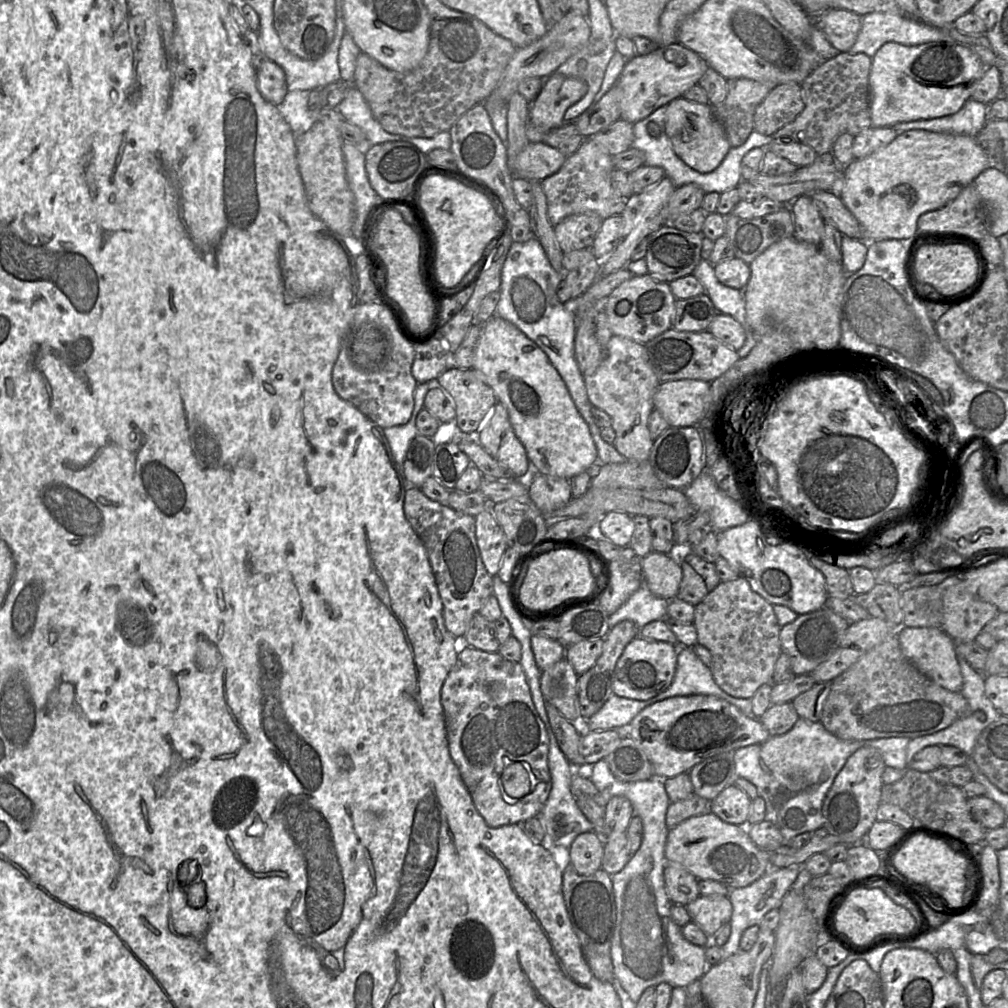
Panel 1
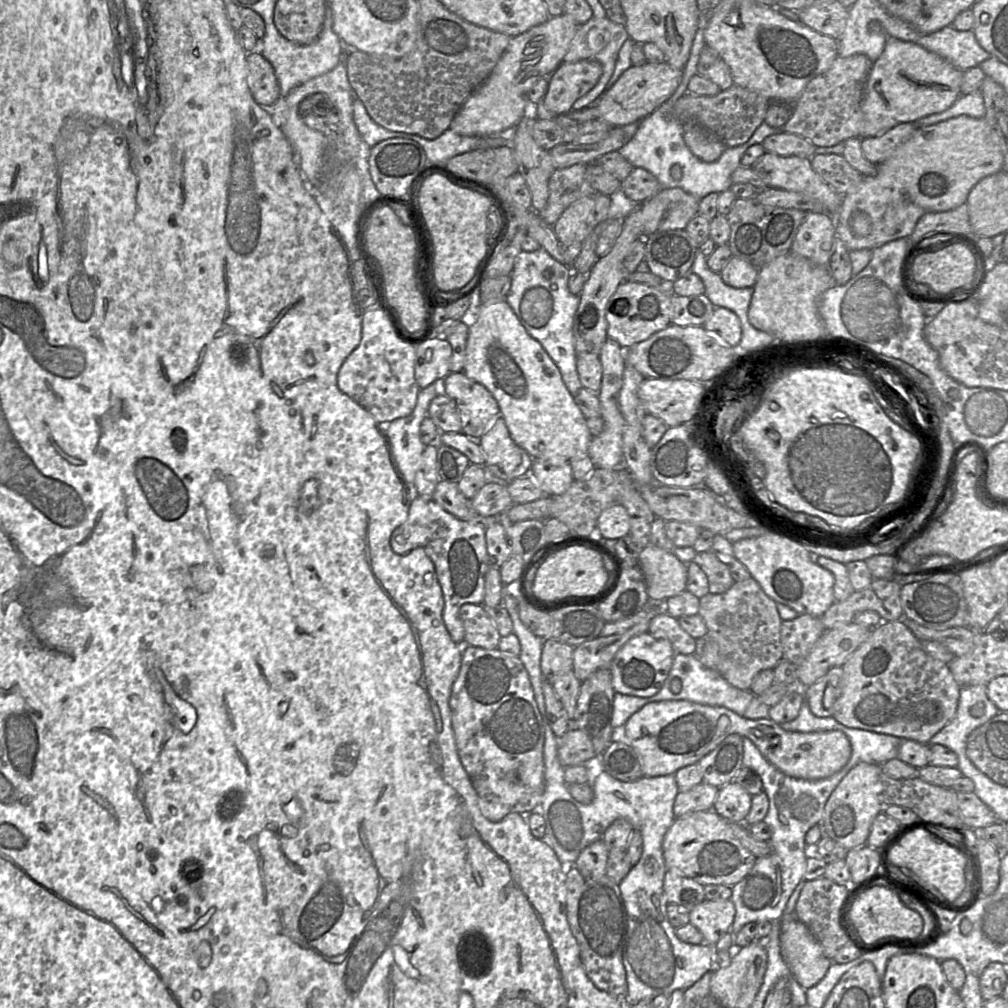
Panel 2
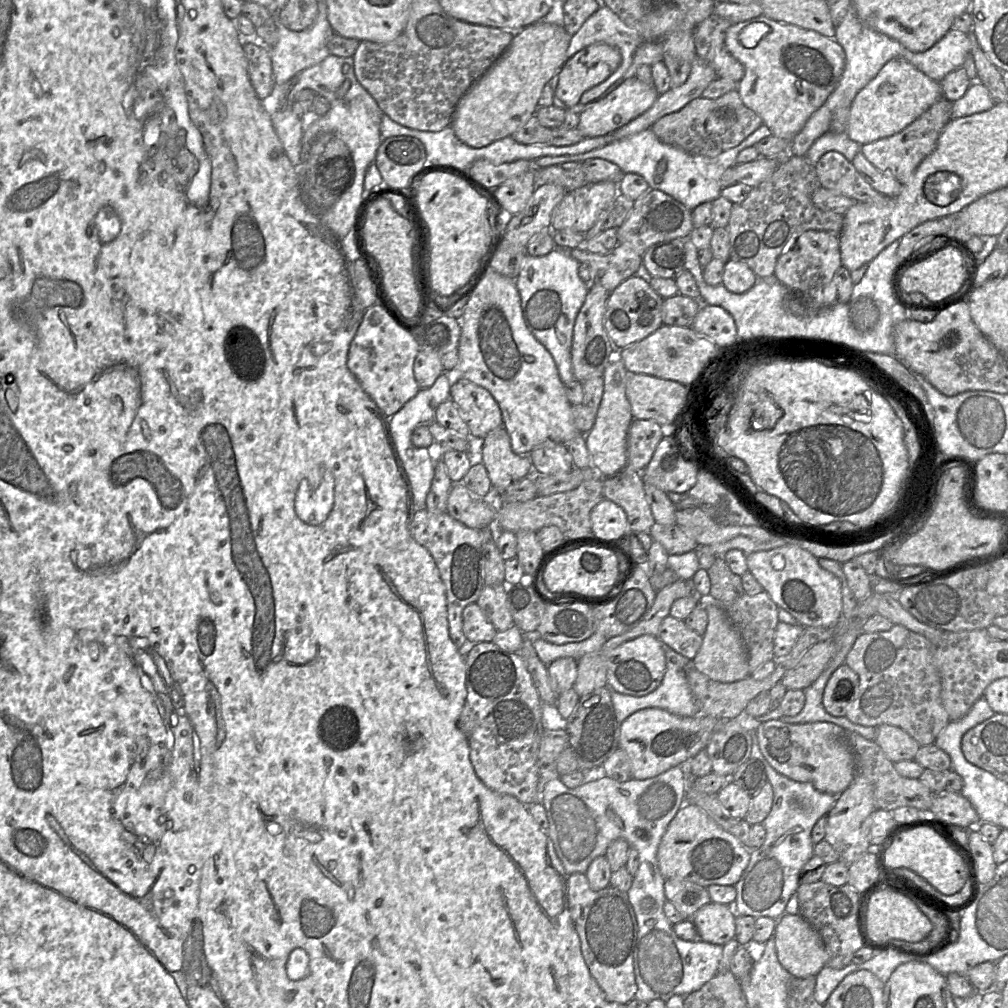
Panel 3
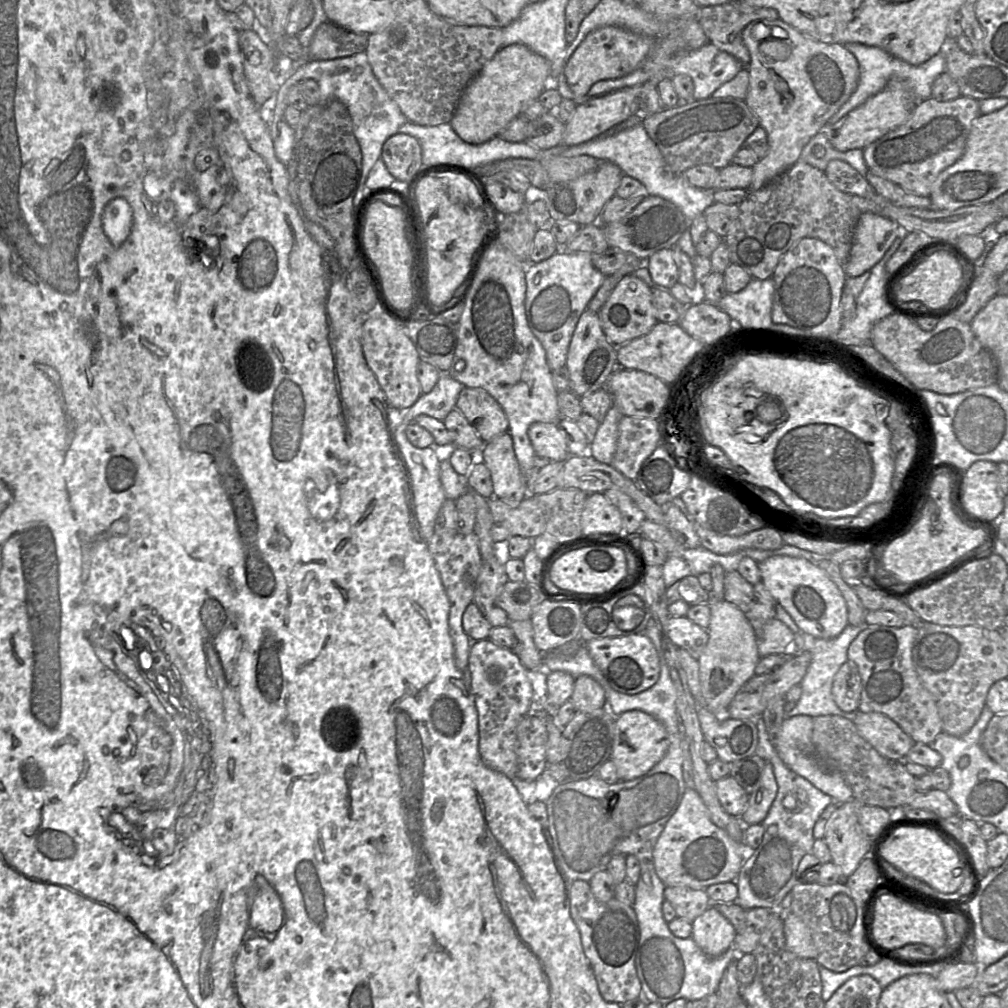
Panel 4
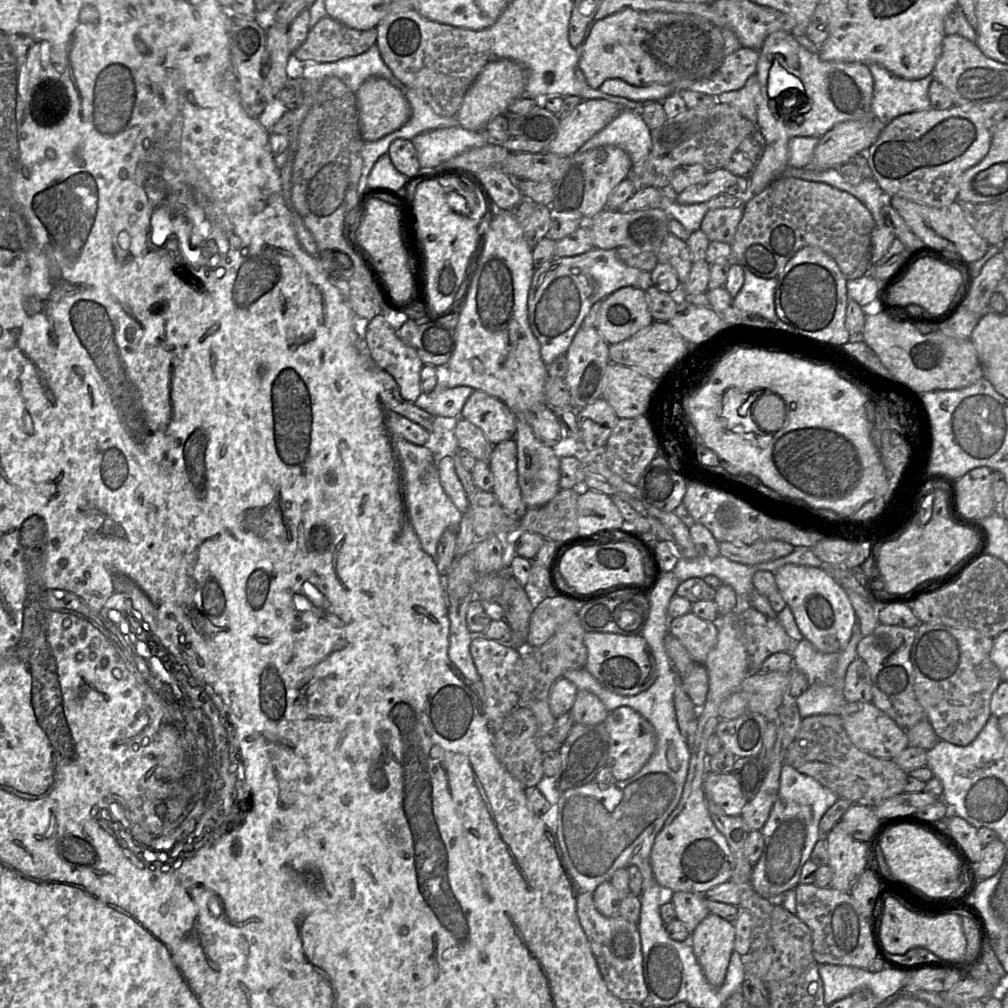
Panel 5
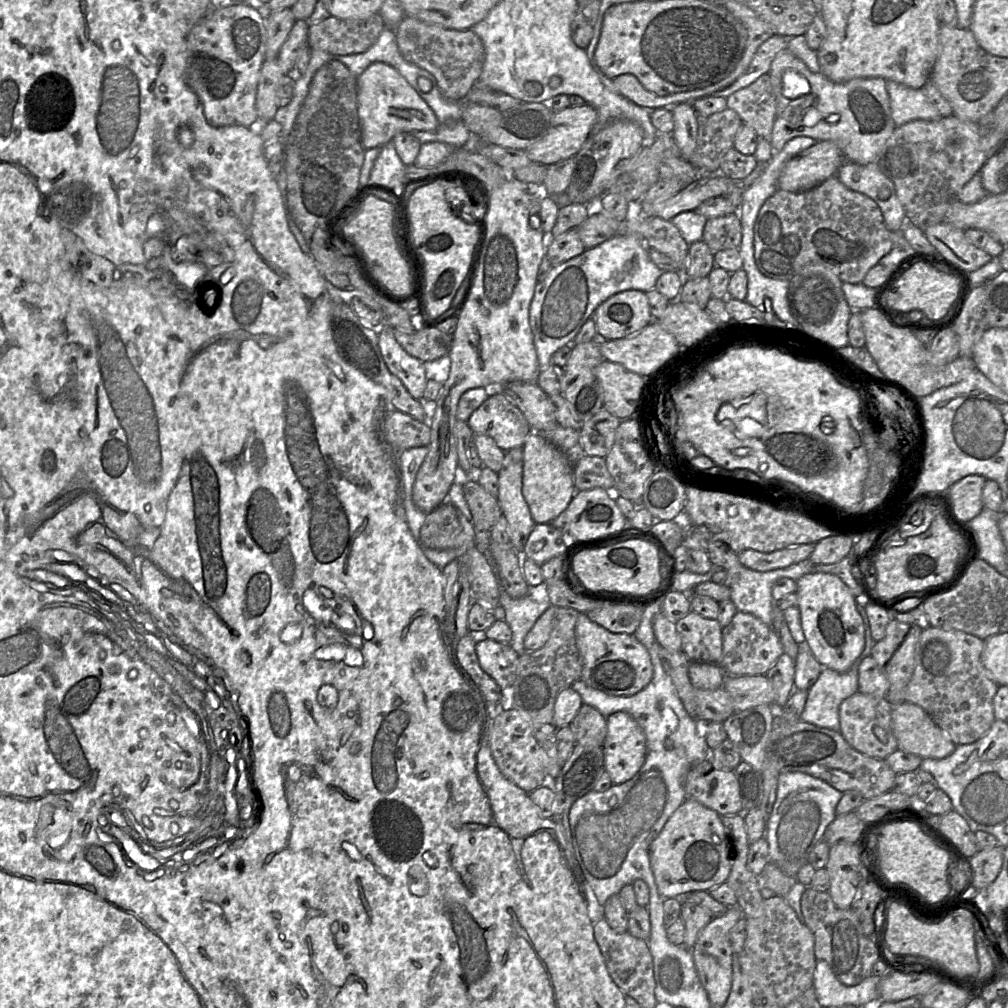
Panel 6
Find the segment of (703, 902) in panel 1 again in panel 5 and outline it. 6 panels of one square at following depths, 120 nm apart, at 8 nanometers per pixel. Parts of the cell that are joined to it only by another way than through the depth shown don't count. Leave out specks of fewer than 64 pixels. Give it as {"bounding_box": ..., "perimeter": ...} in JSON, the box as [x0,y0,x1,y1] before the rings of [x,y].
{"bounding_box":[690,913,735,987],"perimeter":[[[709,913],[692,931],[690,944],[709,984],[720,987],[734,951],[735,930],[732,922]]]}

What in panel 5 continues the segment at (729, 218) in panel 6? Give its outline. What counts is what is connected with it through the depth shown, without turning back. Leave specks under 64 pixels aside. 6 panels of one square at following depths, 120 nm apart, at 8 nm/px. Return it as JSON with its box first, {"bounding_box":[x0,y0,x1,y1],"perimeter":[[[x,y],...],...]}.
{"bounding_box":[700,206,744,243],"perimeter":[[[744,206],[733,208],[709,209],[705,214],[700,229],[709,241],[731,243],[743,217]]]}

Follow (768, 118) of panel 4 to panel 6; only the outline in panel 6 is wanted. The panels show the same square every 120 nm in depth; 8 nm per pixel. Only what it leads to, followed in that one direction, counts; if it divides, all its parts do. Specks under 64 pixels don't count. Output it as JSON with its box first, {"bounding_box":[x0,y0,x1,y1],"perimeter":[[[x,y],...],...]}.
{"bounding_box":[768,48,896,165],"perimeter":[[[785,48],[775,56],[768,72],[777,106],[779,93],[782,93],[783,76],[788,71],[798,73],[808,82],[810,93],[801,96],[813,94],[813,99],[817,98],[817,104],[807,109],[792,108],[792,121],[777,116],[769,139],[774,152],[781,151],[789,140],[803,136],[817,141],[835,142],[845,161],[858,165],[875,162],[879,152],[896,129],[891,115],[887,81],[882,78],[855,78],[848,82],[835,83],[821,72],[810,71],[803,61]]]}

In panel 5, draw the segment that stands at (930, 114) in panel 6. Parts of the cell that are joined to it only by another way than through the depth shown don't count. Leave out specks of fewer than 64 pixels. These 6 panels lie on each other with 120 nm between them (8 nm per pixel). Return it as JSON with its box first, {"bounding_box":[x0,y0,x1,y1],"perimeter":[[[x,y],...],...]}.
{"bounding_box":[867,64,932,124],"perimeter":[[[878,64],[867,66],[874,81],[872,111],[883,124],[889,124],[902,114],[932,108],[928,96],[932,74],[920,80],[908,80]]]}

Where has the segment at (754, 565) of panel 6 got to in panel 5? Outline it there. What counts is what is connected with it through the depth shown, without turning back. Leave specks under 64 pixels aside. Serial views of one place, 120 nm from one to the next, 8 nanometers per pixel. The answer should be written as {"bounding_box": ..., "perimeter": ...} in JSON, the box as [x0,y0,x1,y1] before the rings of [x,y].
{"bounding_box":[719,540,795,565],"perimeter":[[[780,540],[757,541],[751,545],[719,542],[720,555],[731,561],[756,565],[791,554],[795,547]]]}

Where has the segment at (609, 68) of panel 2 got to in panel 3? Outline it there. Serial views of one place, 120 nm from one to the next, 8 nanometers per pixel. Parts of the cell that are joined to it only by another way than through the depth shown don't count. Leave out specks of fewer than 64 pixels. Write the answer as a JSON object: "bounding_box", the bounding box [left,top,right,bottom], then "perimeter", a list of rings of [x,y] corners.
{"bounding_box":[564,5,644,105],"perimeter":[[[606,5],[604,7],[599,7],[598,10],[593,13],[572,36],[564,57],[564,63],[577,52],[594,43],[604,43],[618,48],[622,56],[622,61],[618,68],[606,80],[583,93],[579,104],[585,105],[589,103],[590,99],[601,95],[615,81],[622,78],[632,64],[636,49],[643,42],[644,40],[638,31],[628,27],[609,7]]]}

